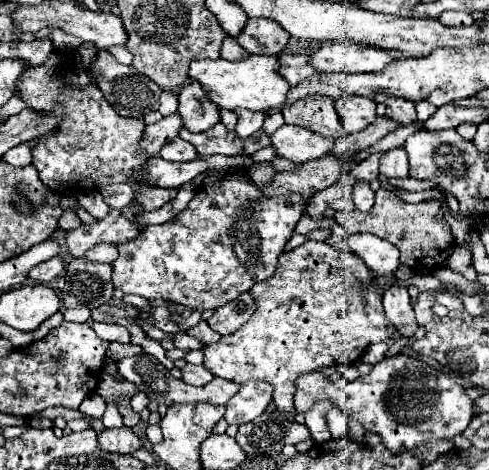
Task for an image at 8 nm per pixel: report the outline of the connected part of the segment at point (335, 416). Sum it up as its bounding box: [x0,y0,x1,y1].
[327,409,347,439]

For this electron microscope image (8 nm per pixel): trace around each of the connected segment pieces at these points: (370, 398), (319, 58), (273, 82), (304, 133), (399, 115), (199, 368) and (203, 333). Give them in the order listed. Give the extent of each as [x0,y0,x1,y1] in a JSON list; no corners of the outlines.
[[296,353,473,453],[309,43,391,73],[191,55,291,113],[271,125,335,163],[375,93,417,125],[181,363,213,385],[187,320,222,345]]

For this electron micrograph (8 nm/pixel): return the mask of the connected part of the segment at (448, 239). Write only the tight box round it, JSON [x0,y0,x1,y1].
[335,189,453,269]

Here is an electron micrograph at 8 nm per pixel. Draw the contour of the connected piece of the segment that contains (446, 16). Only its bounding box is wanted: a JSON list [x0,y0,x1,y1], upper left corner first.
[439,11,473,27]

